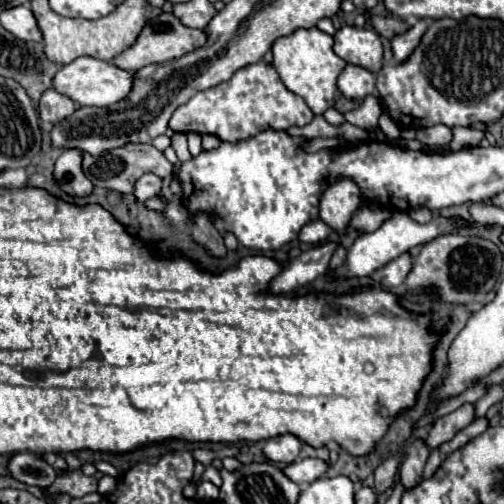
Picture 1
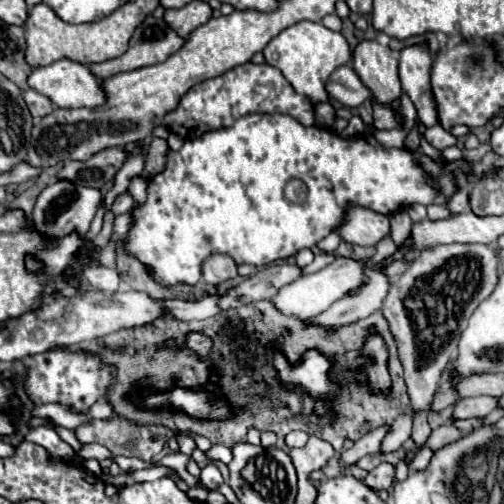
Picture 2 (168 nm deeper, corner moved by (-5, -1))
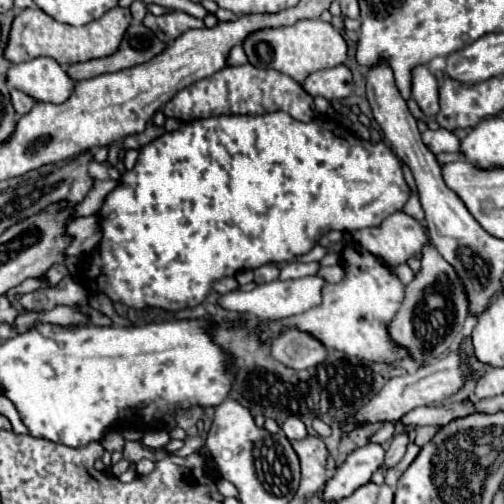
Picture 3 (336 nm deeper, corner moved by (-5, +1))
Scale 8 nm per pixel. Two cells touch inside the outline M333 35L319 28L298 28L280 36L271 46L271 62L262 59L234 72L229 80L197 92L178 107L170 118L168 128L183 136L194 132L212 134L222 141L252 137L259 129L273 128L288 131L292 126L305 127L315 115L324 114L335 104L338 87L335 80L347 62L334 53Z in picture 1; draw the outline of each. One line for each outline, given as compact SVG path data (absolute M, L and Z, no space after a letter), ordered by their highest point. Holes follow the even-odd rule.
M298 28L287 36L280 36L271 46L273 59L271 61L278 76L286 88L301 96L314 115L324 114L328 108L335 104L338 87L335 80L342 72L347 62L334 53L333 35L322 32L319 28Z
M262 59L247 64L234 72L229 80L197 92L193 98L178 107L170 118L168 128L183 136L194 132L204 136L212 134L222 141L236 141L252 137L259 129L273 128L288 131L292 126L305 127L315 118L301 96L290 92L278 76L274 65Z

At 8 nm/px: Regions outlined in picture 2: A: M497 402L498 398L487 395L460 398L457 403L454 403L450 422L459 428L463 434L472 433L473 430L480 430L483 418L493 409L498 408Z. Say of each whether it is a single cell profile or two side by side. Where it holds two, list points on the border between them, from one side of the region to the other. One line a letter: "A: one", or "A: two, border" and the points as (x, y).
A: two, border (482, 418), (472, 417), (455, 420), (451, 423)

